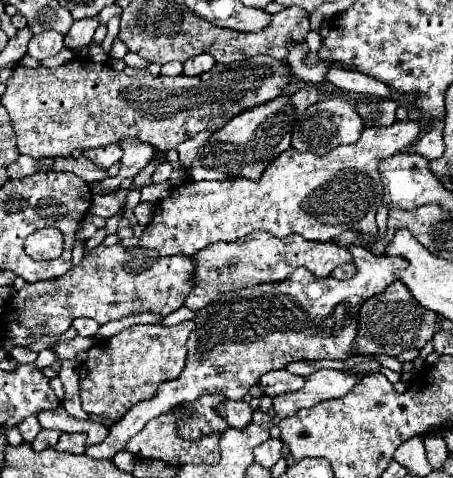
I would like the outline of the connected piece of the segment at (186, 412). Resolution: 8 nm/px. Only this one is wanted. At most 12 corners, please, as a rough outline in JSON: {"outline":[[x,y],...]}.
{"outline":[[207,393],[171,409],[177,433],[199,441],[225,433],[229,423],[217,413],[223,393]]}

